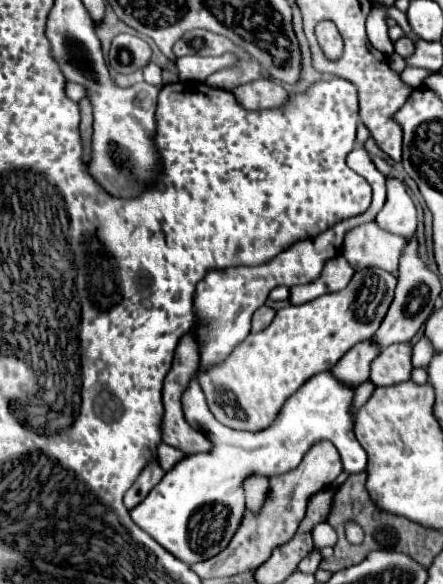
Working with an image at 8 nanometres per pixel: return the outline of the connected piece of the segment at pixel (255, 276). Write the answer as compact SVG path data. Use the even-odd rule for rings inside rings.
M364 147L354 149L348 155L348 167L352 171L356 171L358 175L362 175L364 179L372 179L372 191L374 191L374 199L372 199L372 211L366 211L358 217L346 219L336 223L334 227L330 227L328 231L310 237L310 239L302 239L298 243L292 243L288 249L284 249L282 253L278 253L272 261L264 263L264 265L256 265L256 267L230 267L230 269L210 269L204 279L202 285L196 287L196 315L198 315L198 327L196 327L196 337L200 341L200 357L202 357L202 365L216 365L220 363L224 357L230 355L230 351L250 333L250 319L252 313L264 305L268 293L278 287L278 285L286 285L286 287L294 287L294 285L304 285L304 283L312 283L326 261L336 257L342 251L342 241L344 235L368 221L374 221L378 211L384 207L386 201L386 179L384 175L374 167L368 151Z

